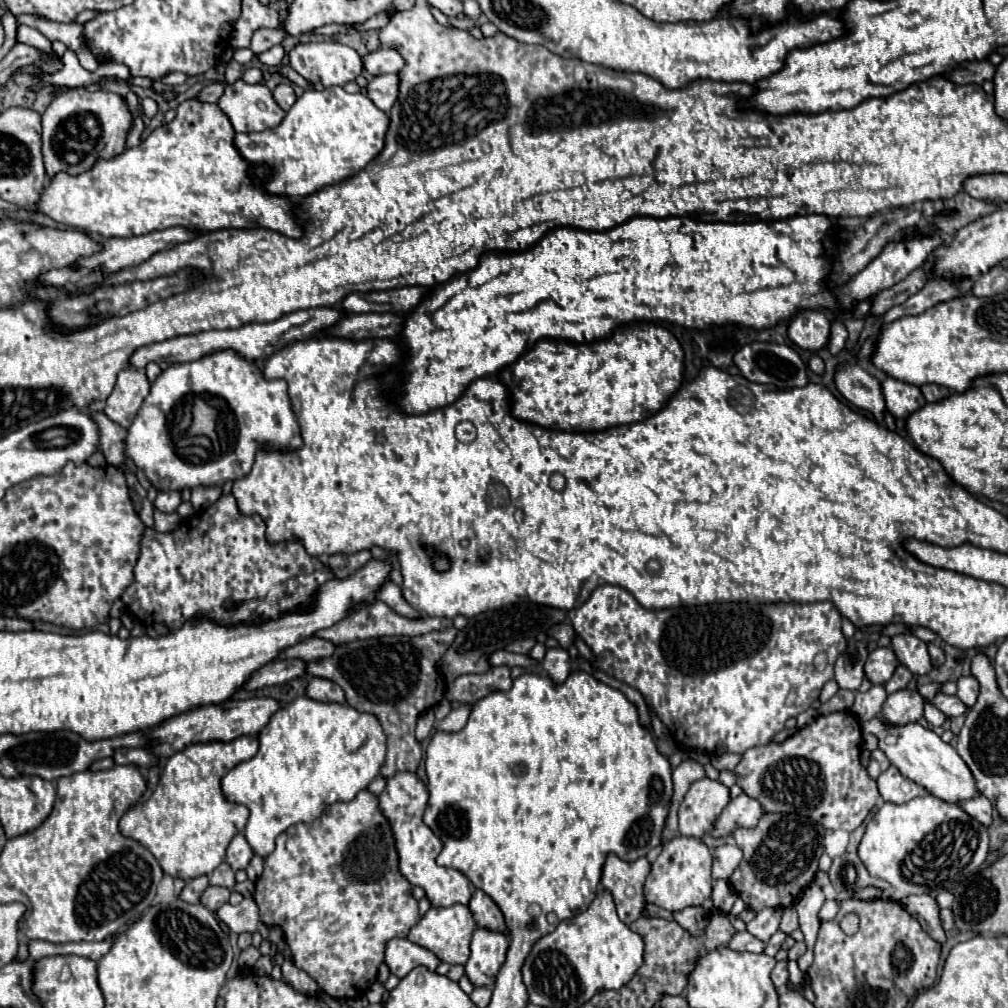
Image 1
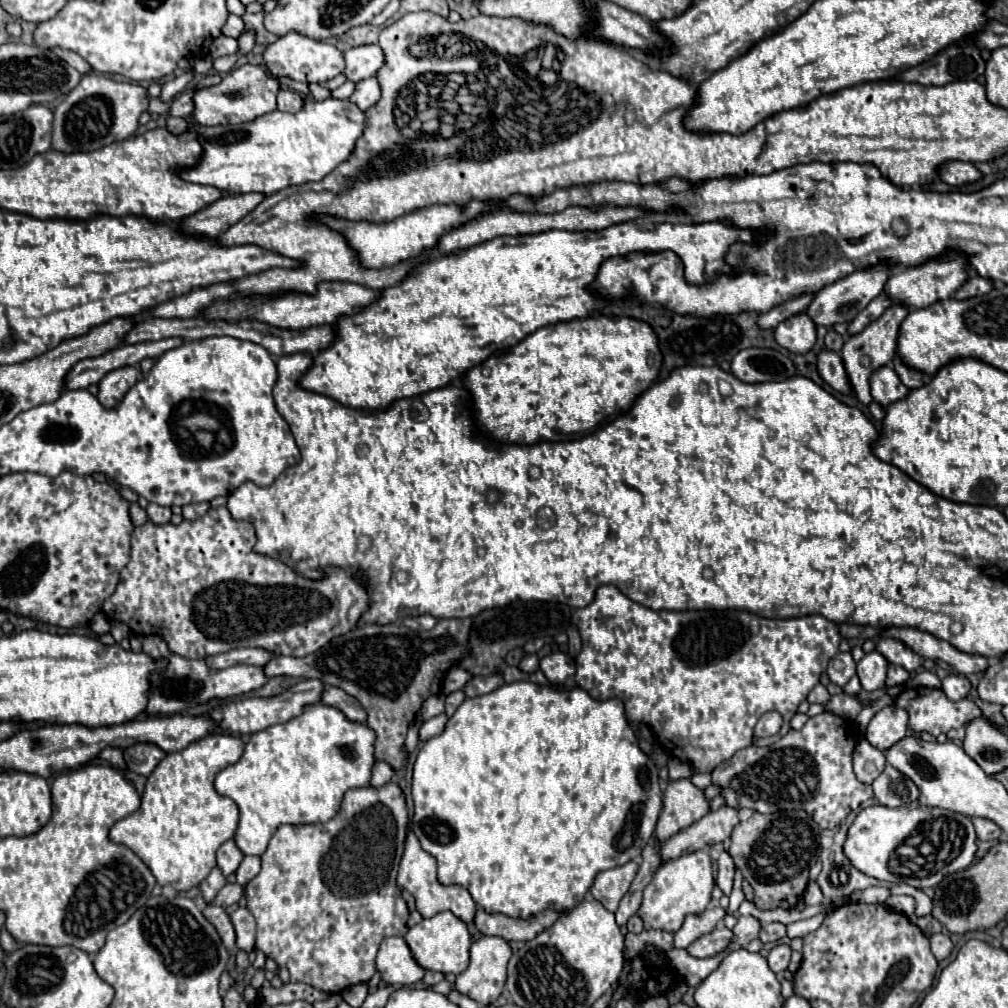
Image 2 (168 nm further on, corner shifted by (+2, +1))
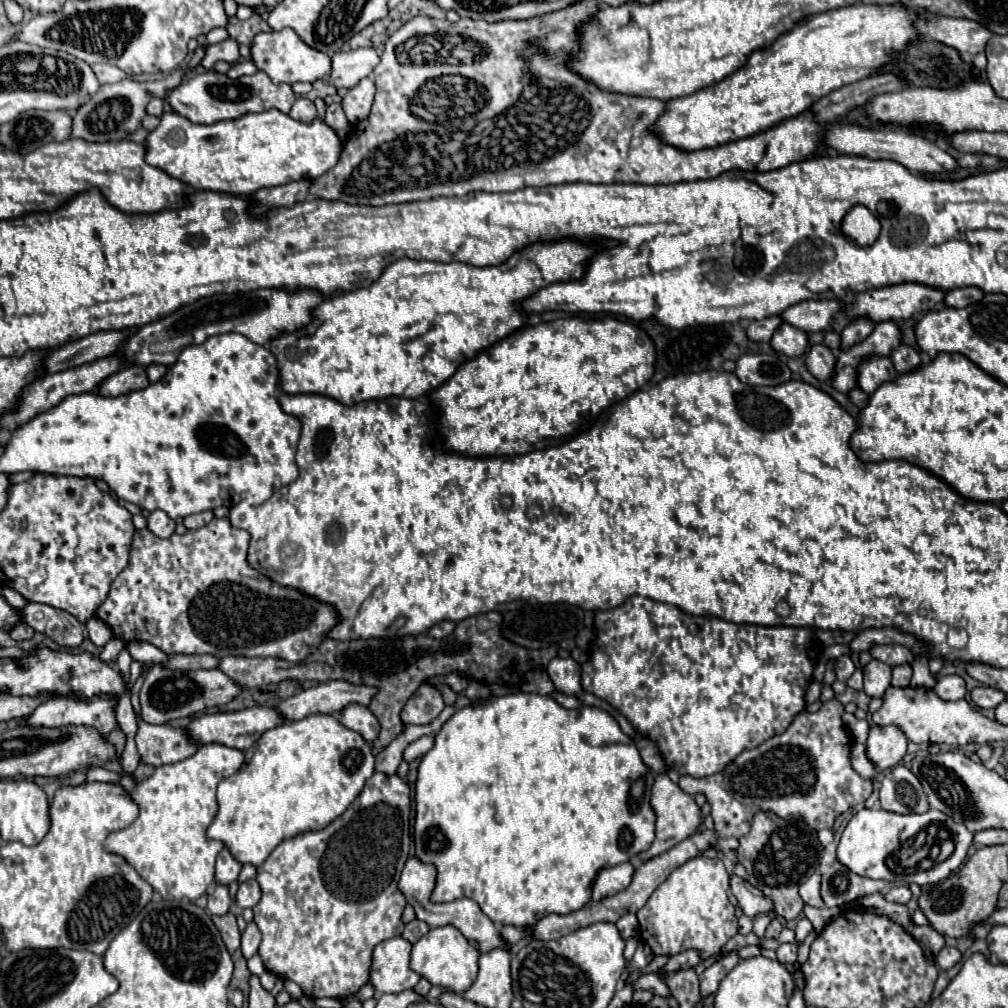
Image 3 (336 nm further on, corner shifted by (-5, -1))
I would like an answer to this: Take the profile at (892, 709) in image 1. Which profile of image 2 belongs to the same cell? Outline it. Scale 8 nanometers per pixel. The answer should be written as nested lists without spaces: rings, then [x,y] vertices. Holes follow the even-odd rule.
[[[889,704],[881,708],[869,722],[867,740],[875,748],[885,752],[887,748],[891,748],[895,742],[899,742],[907,734],[907,728],[909,728],[909,714],[903,708]]]

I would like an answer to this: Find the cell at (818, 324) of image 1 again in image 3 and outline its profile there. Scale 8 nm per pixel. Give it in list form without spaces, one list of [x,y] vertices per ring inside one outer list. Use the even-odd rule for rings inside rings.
[[[782,322],[772,334],[770,346],[772,350],[782,352],[786,356],[802,356],[808,348],[808,338],[806,338],[806,332]]]

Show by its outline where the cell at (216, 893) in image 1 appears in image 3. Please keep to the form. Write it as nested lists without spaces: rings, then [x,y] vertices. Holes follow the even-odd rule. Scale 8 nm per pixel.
[[[250,878],[250,880],[246,880],[246,882],[240,884],[238,894],[236,894],[236,906],[238,906],[240,910],[244,910],[244,908],[254,908],[254,906],[258,904],[260,896],[262,896],[260,884],[256,882],[256,878]]]

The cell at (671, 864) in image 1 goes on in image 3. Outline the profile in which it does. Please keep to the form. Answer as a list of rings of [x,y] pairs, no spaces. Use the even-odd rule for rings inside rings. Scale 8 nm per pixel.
[[[696,856],[678,866],[636,912],[640,940],[648,944],[654,956],[674,956],[684,950],[698,950],[700,962],[720,954],[722,946],[738,934],[738,918],[728,900],[730,874],[720,858]]]

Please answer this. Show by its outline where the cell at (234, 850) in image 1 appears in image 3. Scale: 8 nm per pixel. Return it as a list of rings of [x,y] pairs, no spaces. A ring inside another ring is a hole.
[[[224,848],[218,854],[218,860],[216,860],[216,884],[228,886],[230,882],[234,882],[238,878],[238,874],[240,874],[240,868],[242,868],[242,864],[236,862],[232,858],[232,854]]]

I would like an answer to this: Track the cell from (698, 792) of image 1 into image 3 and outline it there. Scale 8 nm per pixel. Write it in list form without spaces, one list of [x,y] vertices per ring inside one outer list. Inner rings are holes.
[[[656,774],[656,780],[652,784],[652,798],[650,798],[650,806],[656,814],[656,838],[650,844],[648,850],[638,854],[640,862],[646,862],[666,850],[670,850],[672,846],[676,846],[678,842],[682,842],[684,838],[688,838],[690,834],[694,834],[702,822],[700,818],[700,808],[696,806],[694,798],[686,792],[680,790],[678,784],[674,784],[666,774]]]

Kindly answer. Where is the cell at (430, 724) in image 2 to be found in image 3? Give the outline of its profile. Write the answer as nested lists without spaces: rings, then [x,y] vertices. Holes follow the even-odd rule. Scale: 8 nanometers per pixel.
[[[422,736],[422,738],[418,738],[416,742],[412,742],[412,744],[404,750],[404,760],[406,760],[406,762],[412,762],[412,760],[424,756],[424,754],[432,748],[432,744],[434,744],[434,736]]]

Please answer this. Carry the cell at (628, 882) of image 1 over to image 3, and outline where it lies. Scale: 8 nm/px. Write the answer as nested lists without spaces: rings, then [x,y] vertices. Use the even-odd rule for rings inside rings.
[[[630,862],[600,870],[600,874],[596,876],[596,880],[592,884],[592,898],[602,900],[606,896],[614,896],[614,894],[622,892],[630,884],[632,874],[634,874],[634,866]]]

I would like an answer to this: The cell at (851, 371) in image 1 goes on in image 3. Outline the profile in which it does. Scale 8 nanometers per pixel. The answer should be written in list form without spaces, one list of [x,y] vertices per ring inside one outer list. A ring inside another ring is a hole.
[[[824,344],[810,346],[806,354],[806,368],[812,376],[816,376],[818,380],[830,380],[834,364],[836,364],[836,356],[828,346]]]

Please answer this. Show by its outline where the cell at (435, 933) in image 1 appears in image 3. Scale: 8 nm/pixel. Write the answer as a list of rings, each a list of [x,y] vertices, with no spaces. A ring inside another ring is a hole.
[[[442,926],[442,928],[432,928],[414,944],[410,968],[422,978],[426,978],[432,986],[442,986],[448,992],[462,994],[476,980],[478,956],[480,956],[478,950],[470,946],[470,942],[460,934],[458,928]]]

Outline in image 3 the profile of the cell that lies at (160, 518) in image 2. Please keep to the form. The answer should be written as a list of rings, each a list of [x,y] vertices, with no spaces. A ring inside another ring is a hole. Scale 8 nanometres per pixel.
[[[162,510],[150,512],[150,516],[148,516],[148,530],[150,532],[154,532],[160,538],[168,538],[174,534],[174,528],[176,528],[176,524],[172,518],[168,518],[168,514],[164,514]]]

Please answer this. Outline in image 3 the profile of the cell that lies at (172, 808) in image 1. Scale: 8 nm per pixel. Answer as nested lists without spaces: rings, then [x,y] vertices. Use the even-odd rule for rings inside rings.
[[[202,744],[194,756],[182,762],[158,766],[152,776],[148,776],[146,780],[140,780],[130,792],[130,798],[140,808],[138,818],[128,828],[112,832],[106,838],[104,850],[112,854],[120,854],[162,898],[166,900],[200,898],[202,894],[206,894],[206,888],[214,882],[214,862],[218,852],[224,848],[224,844],[206,838],[206,828],[212,824],[218,812],[216,786],[220,780],[232,776],[242,764],[244,764],[244,754],[240,750],[228,748],[224,744]]]

